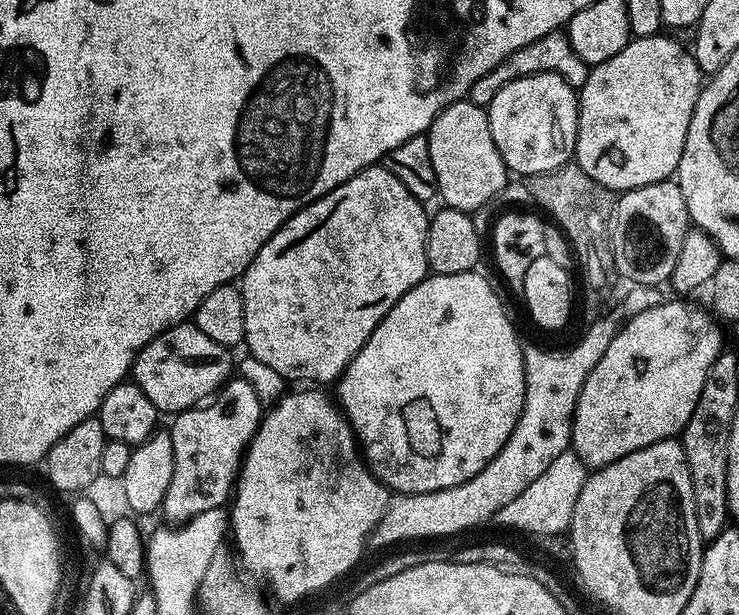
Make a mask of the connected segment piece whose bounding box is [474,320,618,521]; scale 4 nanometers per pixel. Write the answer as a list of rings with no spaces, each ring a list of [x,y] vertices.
[[[596,320],[589,326],[588,333],[573,348],[568,348],[565,352],[555,352],[552,348],[539,348],[536,344],[525,343],[523,345],[524,405],[522,414],[510,438],[506,438],[502,450],[498,450],[495,458],[478,474],[474,474],[474,516],[485,516],[488,521],[491,521],[498,514],[498,510],[506,506],[506,502],[514,502],[514,498],[518,498],[518,494],[522,494],[522,490],[526,490],[530,482],[535,482],[546,471],[546,466],[550,466],[550,462],[558,458],[558,454],[569,451],[572,442],[572,415],[576,409],[580,391],[590,370],[594,370],[602,354],[606,354],[606,346],[610,346],[617,331],[618,324],[614,321]]]

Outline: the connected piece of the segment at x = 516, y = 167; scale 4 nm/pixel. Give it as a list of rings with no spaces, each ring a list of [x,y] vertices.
[[[539,72],[514,82],[506,82],[486,106],[490,138],[502,154],[509,173],[520,178],[552,171],[569,163],[576,154],[576,135],[580,117],[577,89],[571,88],[558,74]]]

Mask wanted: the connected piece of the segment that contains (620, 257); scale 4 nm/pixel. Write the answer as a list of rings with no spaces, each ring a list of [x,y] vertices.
[[[675,179],[659,180],[650,186],[632,188],[628,192],[619,193],[616,207],[610,223],[610,240],[616,269],[624,280],[633,280],[636,286],[660,286],[671,277],[674,262],[678,262],[678,254],[682,250],[682,242],[690,231],[686,198],[682,198],[682,190]]]

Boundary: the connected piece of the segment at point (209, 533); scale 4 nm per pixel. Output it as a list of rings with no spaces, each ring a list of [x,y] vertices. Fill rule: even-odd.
[[[218,507],[206,514],[198,514],[194,520],[164,527],[168,528],[158,529],[153,534],[152,540],[150,536],[146,544],[146,578],[152,582],[150,584],[151,595],[158,592],[180,592],[180,588],[184,588],[184,592],[192,592],[192,584],[202,582],[202,576],[206,574],[207,567],[210,566],[210,562],[223,547],[223,540],[227,539],[230,530],[229,513],[223,507]],[[172,580],[184,580],[184,584],[172,584]]]

